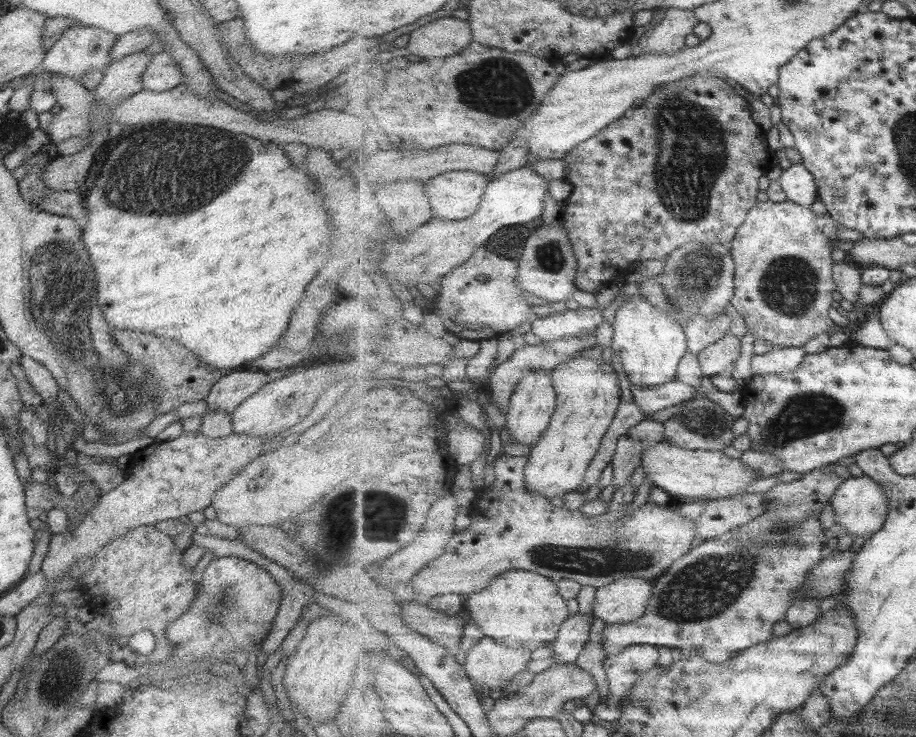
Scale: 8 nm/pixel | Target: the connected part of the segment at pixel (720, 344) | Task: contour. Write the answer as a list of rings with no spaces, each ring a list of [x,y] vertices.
[[[733,334],[722,336],[699,354],[699,362],[707,377],[728,372],[742,356],[742,340]]]

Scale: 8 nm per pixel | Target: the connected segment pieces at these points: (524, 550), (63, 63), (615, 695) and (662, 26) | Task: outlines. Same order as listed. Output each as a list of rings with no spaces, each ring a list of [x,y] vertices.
[[[506,456],[498,460],[496,463],[495,469],[495,483],[486,489],[481,491],[478,490],[477,503],[474,504],[474,507],[468,510],[473,516],[473,523],[463,531],[456,532],[452,537],[452,540],[448,543],[448,546],[445,548],[446,552],[436,558],[432,564],[426,566],[411,582],[413,587],[413,594],[416,596],[416,600],[427,602],[431,598],[440,595],[448,594],[460,594],[466,597],[472,596],[477,593],[482,593],[484,590],[488,589],[496,579],[502,577],[502,575],[514,571],[522,570],[529,572],[536,572],[537,574],[548,576],[548,578],[554,580],[556,584],[562,582],[565,579],[576,580],[584,586],[592,586],[597,590],[608,587],[614,582],[617,582],[621,579],[626,579],[630,577],[635,578],[646,578],[647,580],[656,581],[660,577],[665,577],[665,575],[672,569],[674,564],[678,563],[681,559],[684,559],[695,548],[695,543],[698,542],[698,531],[697,531],[697,522],[692,520],[690,517],[683,515],[678,509],[674,510],[670,505],[658,505],[654,501],[649,501],[647,505],[643,505],[641,509],[634,512],[632,516],[621,518],[617,521],[608,522],[600,521],[595,518],[585,515],[579,509],[570,510],[566,508],[560,508],[555,504],[552,504],[551,499],[546,498],[543,494],[535,494],[531,492],[527,485],[527,466],[530,462],[529,456]]]
[[[82,24],[73,26],[66,30],[45,53],[42,61],[44,72],[80,79],[88,73],[105,71],[105,68],[113,61],[111,50],[116,44],[117,37],[98,27],[89,27]]]
[[[634,644],[628,647],[622,654],[607,656],[604,660],[604,669],[607,671],[611,692],[608,698],[598,705],[596,713],[601,720],[619,721],[623,717],[623,706],[626,705],[626,699],[630,697],[633,688],[649,674],[651,670],[654,670],[659,666],[660,662],[660,650],[657,646],[650,644]]]
[[[670,7],[662,22],[654,29],[644,33],[639,40],[639,45],[634,50],[634,55],[630,57],[639,57],[648,53],[664,53],[668,55],[676,55],[686,47],[686,36],[690,36],[695,28],[701,23],[699,15],[695,10],[681,9],[678,7]]]

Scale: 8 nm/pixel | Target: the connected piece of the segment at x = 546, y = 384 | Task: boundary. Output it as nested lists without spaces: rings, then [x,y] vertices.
[[[537,372],[526,375],[516,389],[511,400],[508,416],[510,434],[524,444],[534,448],[540,442],[543,434],[551,427],[551,422],[559,405],[559,392],[557,391],[554,376],[549,372]]]

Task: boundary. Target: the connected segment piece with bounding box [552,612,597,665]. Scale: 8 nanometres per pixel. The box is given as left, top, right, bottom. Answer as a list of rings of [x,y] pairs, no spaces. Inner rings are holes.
[[[593,612],[591,616],[579,613],[572,615],[564,624],[558,640],[552,644],[557,650],[557,665],[574,664],[580,658],[580,654],[584,652],[590,640],[596,618],[596,612]]]

